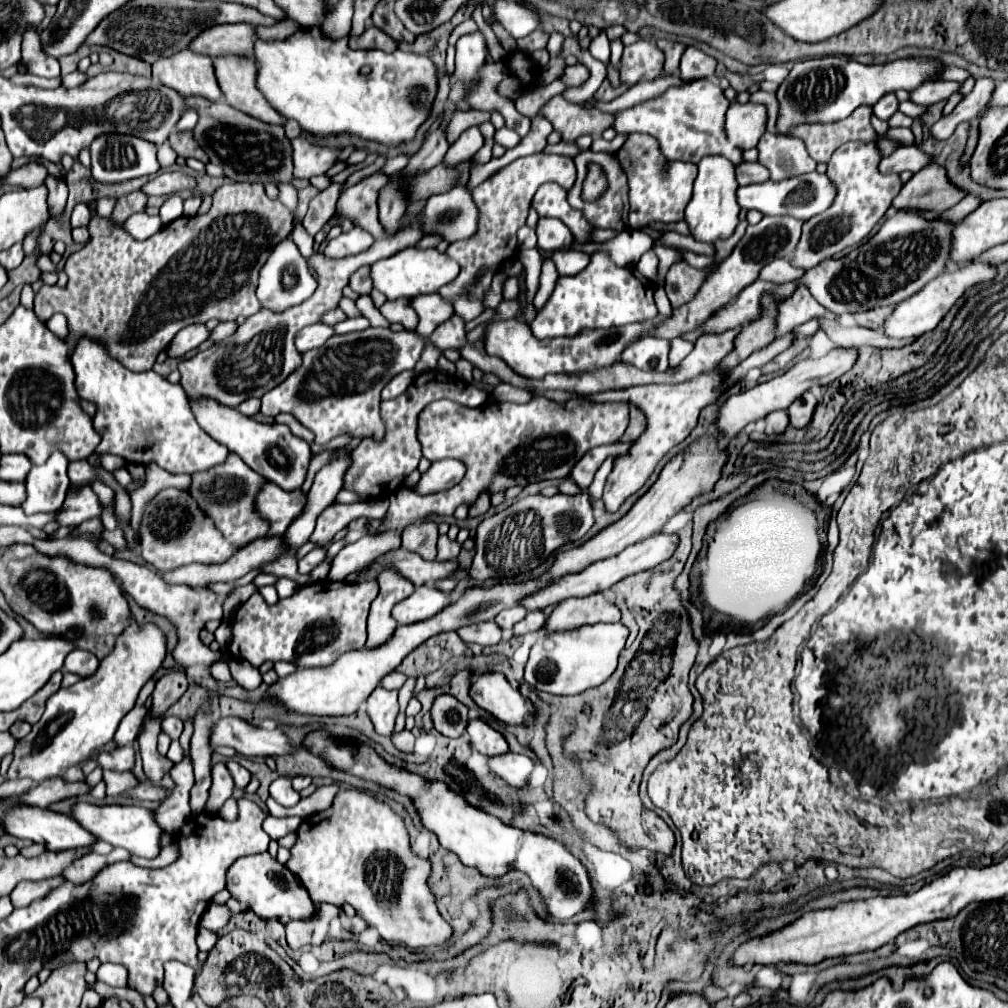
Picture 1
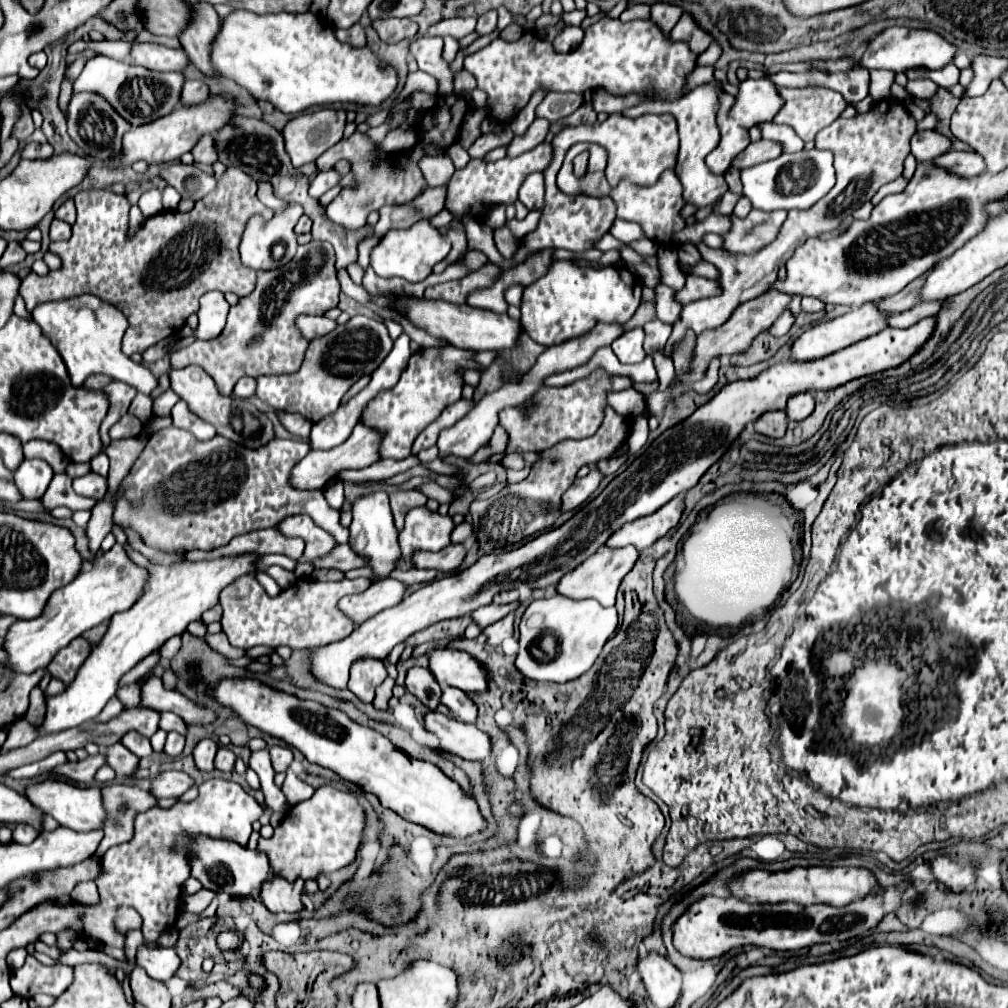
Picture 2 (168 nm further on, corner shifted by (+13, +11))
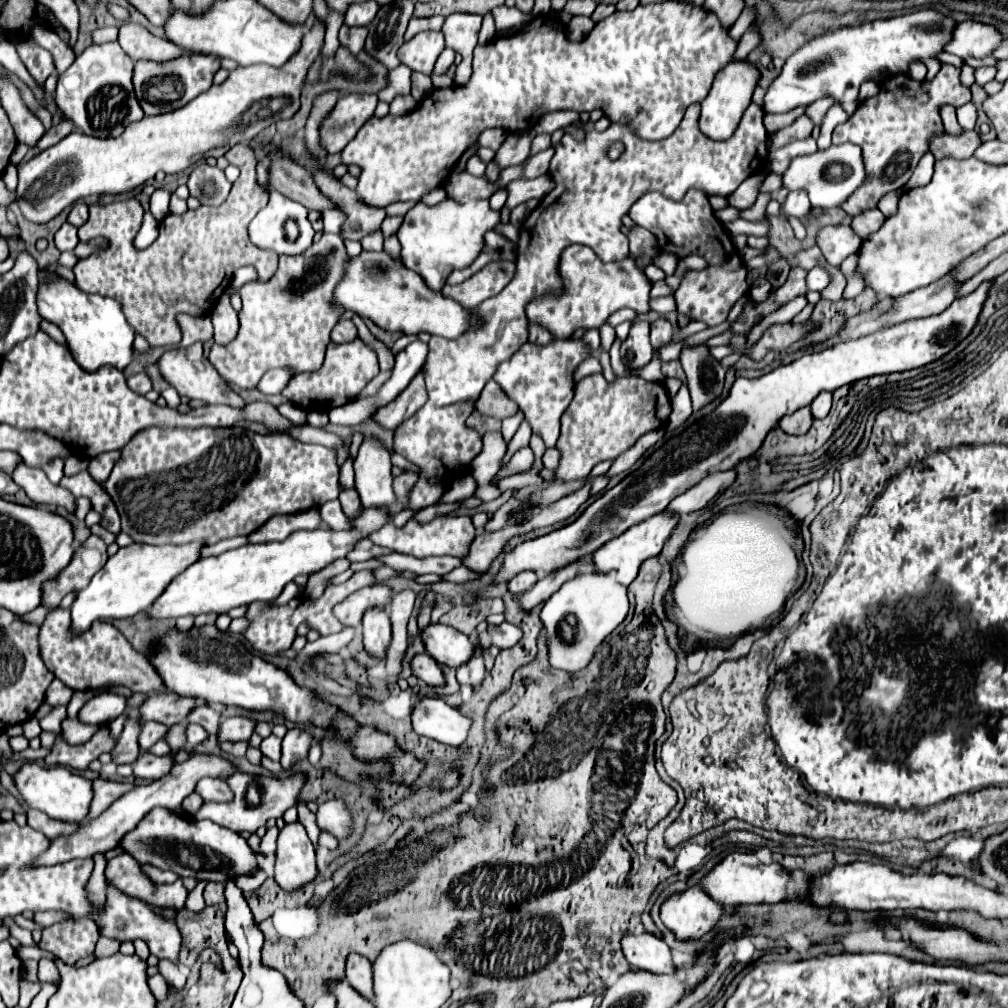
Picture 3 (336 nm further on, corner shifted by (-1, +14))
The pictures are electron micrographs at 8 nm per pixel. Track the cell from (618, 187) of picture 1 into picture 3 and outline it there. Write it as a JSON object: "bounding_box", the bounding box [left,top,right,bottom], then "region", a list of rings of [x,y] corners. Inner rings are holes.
{"bounding_box":[422,102,768,406],"region":[[[750,102],[732,138],[726,142],[712,142],[700,134],[698,112],[700,106],[692,104],[674,134],[664,140],[644,140],[634,128],[624,124],[610,124],[604,132],[584,128],[584,140],[576,140],[570,134],[562,136],[552,158],[552,170],[548,170],[554,180],[554,190],[542,198],[520,228],[516,274],[512,282],[500,296],[484,300],[484,304],[476,308],[478,318],[482,318],[480,328],[466,332],[466,336],[458,340],[432,336],[428,342],[428,358],[422,372],[432,404],[448,406],[458,400],[478,398],[484,384],[496,374],[496,368],[510,360],[526,342],[528,320],[524,304],[542,292],[560,288],[558,258],[568,244],[590,246],[604,262],[624,260],[628,258],[628,238],[620,232],[622,216],[628,214],[630,206],[642,194],[658,190],[672,200],[680,200],[688,188],[698,188],[708,196],[728,196],[744,178],[768,162],[762,106]],[[616,140],[624,142],[626,150],[618,160],[608,160],[604,156],[606,146]]]}

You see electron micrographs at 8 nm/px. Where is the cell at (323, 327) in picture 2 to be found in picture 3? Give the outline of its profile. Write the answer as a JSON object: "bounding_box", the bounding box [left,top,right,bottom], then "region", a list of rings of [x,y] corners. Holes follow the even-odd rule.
{"bounding_box":[330,320,356,342],"region":[[[340,320],[332,332],[330,332],[330,338],[332,342],[348,342],[348,340],[354,340],[356,338],[356,326],[352,320]]]}

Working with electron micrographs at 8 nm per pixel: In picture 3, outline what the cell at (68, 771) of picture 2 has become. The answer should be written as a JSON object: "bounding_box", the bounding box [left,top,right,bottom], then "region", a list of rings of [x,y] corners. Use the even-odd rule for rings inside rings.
{"bounding_box":[112,718,142,764],"region":[[[130,718],[124,724],[124,730],[116,742],[116,748],[112,748],[112,760],[116,764],[132,764],[140,752],[138,746],[138,734],[142,730],[142,724],[136,718]]]}

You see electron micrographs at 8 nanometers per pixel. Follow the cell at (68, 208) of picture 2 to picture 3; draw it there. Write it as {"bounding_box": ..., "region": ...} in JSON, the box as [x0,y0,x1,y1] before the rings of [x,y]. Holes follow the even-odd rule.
{"bounding_box":[68,202,88,228],"region":[[[76,202],[76,204],[72,206],[70,214],[68,214],[68,222],[78,228],[78,226],[82,226],[86,220],[88,220],[88,206],[86,206],[84,202]]]}

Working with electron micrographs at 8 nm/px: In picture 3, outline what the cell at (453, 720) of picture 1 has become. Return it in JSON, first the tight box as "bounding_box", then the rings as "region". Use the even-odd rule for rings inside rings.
{"bounding_box":[412,654,446,686],"region":[[[420,654],[420,656],[414,656],[412,660],[412,674],[422,680],[424,684],[428,686],[446,686],[446,680],[444,680],[444,672],[440,668],[440,664],[436,664],[436,660],[432,660],[432,656],[428,654]]]}

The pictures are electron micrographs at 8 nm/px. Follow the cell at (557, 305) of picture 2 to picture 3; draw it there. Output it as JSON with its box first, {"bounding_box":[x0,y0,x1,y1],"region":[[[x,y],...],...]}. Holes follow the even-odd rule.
{"bounding_box":[650,296,676,316],"region":[[[666,296],[666,298],[650,298],[650,310],[658,312],[660,316],[664,316],[666,312],[670,312],[670,310],[676,310],[674,298],[672,298],[672,296]]]}

